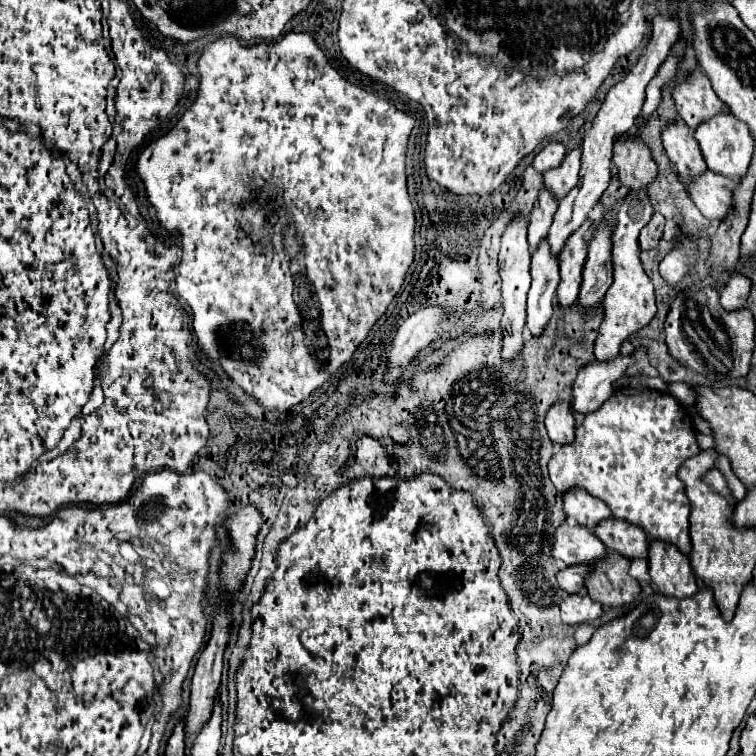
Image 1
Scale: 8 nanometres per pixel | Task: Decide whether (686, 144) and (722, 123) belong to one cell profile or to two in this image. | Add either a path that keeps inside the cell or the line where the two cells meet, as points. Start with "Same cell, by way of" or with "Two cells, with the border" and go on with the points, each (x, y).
Two cells, with the border (694, 129), (695, 140), (697, 140), (697, 142), (699, 143), (700, 151), (703, 153), (703, 158), (705, 159), (705, 162), (707, 163), (708, 167)

